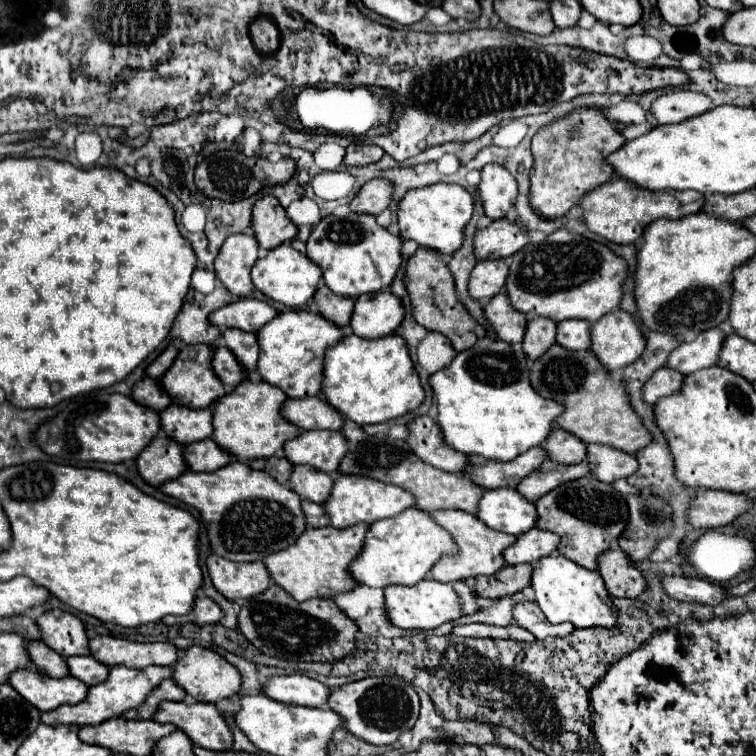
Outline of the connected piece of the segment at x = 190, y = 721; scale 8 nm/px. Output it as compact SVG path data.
M164 702L152 716L160 724L176 724L196 746L206 750L230 750L232 732L222 714L204 702Z

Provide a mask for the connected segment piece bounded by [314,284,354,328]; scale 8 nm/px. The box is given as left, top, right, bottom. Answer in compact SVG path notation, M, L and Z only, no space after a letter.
M320 284L320 288L314 294L314 300L318 304L320 316L324 316L326 320L332 320L332 324L342 326L342 328L350 324L350 314L354 308L354 302L350 298L334 296L332 292L328 292L324 284Z

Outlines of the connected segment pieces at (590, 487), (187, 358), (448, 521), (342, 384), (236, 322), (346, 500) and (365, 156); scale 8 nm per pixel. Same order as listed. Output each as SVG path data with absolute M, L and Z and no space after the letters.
M584 476L572 482L566 482L552 492L540 496L536 502L538 522L536 528L546 528L560 536L558 552L568 560L574 560L582 568L596 570L598 554L606 552L610 544L622 534L628 522L626 500L612 490L612 484L598 482L592 476Z
M196 344L196 346L184 346L172 368L168 368L168 372L162 376L162 388L168 390L168 396L172 396L174 404L198 410L198 408L210 408L216 400L220 400L226 392L222 382L216 378L216 374L212 372L210 366L210 358L212 358L212 346L210 344Z
M436 510L430 516L436 518L436 524L440 524L440 528L448 530L448 534L452 536L452 540L456 540L456 546L458 546L456 554L442 556L432 566L430 576L440 582L454 582L454 580L468 580L468 578L476 578L476 576L496 574L504 566L504 558L502 558L504 548L508 548L512 542L516 542L516 536L496 532L496 530L488 528L486 524L482 524L476 516L460 512L460 510Z
M348 332L324 354L324 380L320 398L344 418L364 424L380 424L416 410L424 400L424 390L408 348L398 334L368 340Z
M240 298L236 302L226 304L226 306L218 308L216 312L212 312L208 316L208 320L212 326L216 326L220 330L238 328L244 332L258 332L276 314L278 312L268 302L254 300L254 298Z
M338 476L334 480L334 488L328 496L328 500L322 504L326 514L330 516L330 526L334 528L350 528L354 524L366 522L366 524L374 524L378 520L384 518L392 518L398 516L402 510L414 506L414 496L394 484L384 484L372 478L362 478L362 476Z
M352 142L352 144L346 148L344 164L346 164L346 166L366 166L366 164L378 162L384 154L386 154L386 152L384 152L380 146Z

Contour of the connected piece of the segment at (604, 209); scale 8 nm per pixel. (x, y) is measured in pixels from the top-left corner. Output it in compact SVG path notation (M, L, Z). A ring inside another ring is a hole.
M612 178L610 182L594 188L592 192L588 192L580 202L578 208L582 210L580 220L588 226L590 232L602 236L604 240L612 242L612 244L638 244L642 238L642 230L658 218L684 218L690 214L700 212L704 204L704 196L700 192L692 192L692 190L664 190L664 192L650 192L650 190L642 190L636 188L630 182L624 182L622 178Z

